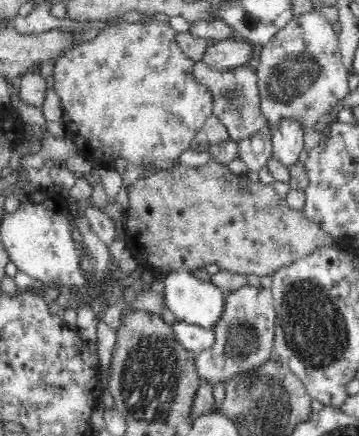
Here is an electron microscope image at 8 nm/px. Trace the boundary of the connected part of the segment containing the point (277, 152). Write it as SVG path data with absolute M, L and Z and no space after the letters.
M284 119L276 125L271 138L272 155L282 166L289 169L291 165L302 161L304 133L300 121Z

